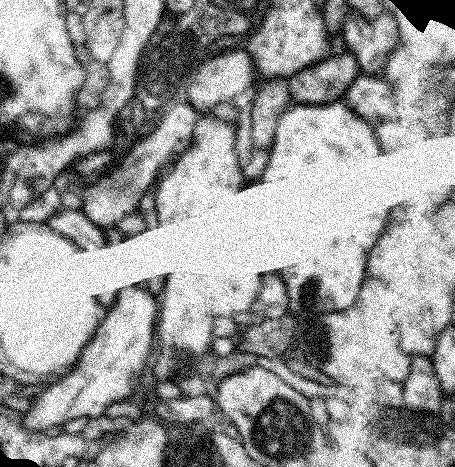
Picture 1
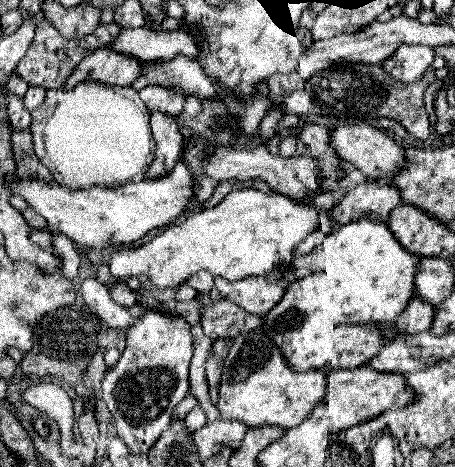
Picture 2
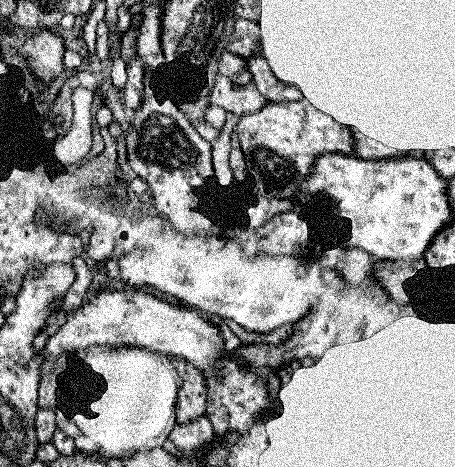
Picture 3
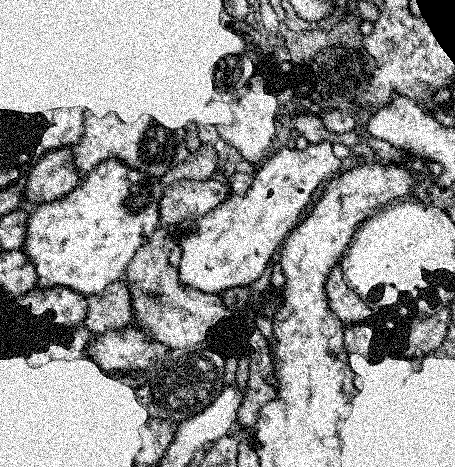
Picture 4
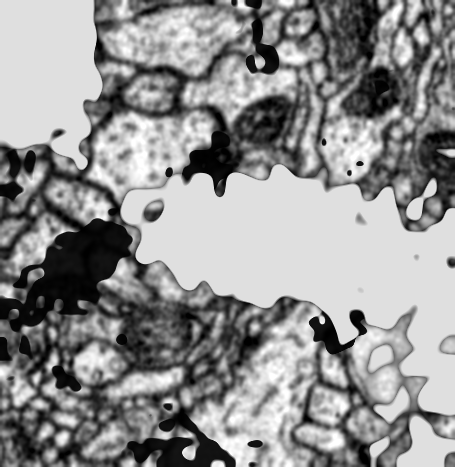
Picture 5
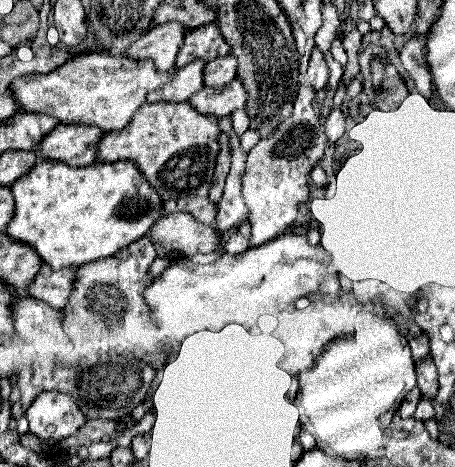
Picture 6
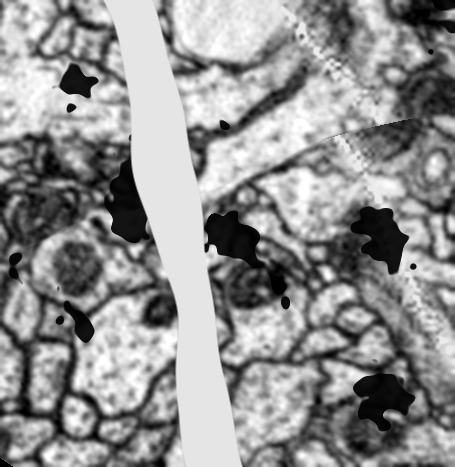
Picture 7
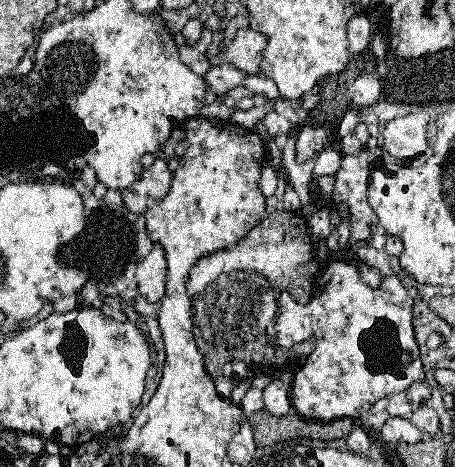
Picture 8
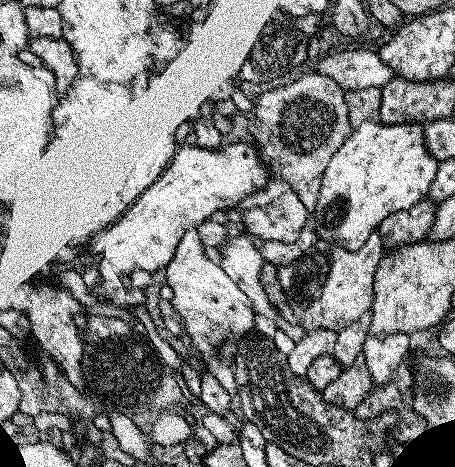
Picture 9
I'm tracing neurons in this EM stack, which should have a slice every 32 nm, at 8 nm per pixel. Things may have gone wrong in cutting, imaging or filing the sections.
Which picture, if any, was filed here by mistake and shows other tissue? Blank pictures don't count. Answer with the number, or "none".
8

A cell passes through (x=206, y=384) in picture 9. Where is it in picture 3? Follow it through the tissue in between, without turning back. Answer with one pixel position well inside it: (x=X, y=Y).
(x=133, y=96)

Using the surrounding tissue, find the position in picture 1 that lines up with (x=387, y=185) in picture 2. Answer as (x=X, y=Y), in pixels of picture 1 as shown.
(x=265, y=79)

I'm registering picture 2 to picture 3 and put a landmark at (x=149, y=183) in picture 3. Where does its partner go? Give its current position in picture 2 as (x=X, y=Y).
(x=126, y=356)

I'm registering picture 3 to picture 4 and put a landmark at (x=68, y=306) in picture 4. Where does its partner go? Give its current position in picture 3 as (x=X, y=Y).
(x=444, y=255)

